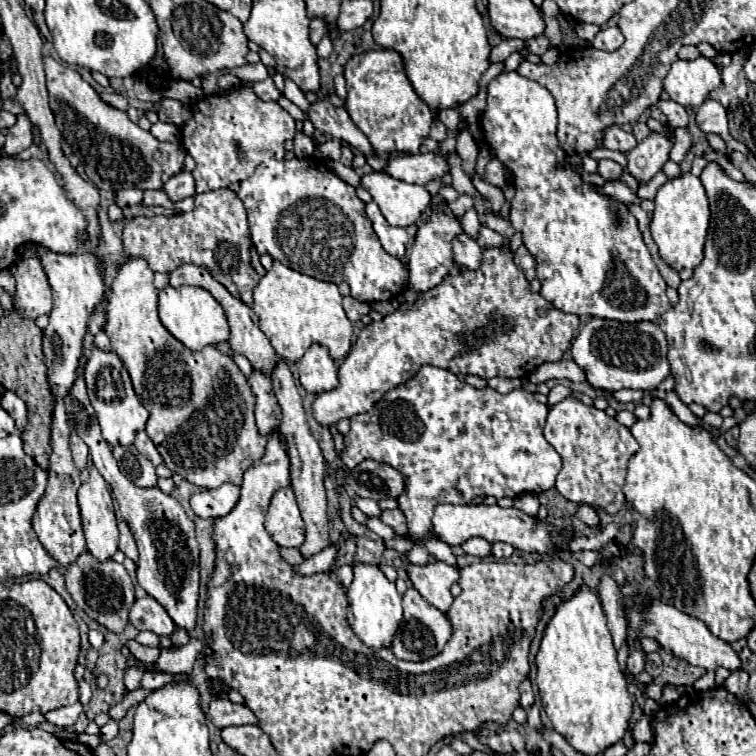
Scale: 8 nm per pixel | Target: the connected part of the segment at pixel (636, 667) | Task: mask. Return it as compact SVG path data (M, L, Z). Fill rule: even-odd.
M632 648L628 656L628 672L632 672L634 676L640 674L644 670L644 660L646 660L646 654L638 648Z

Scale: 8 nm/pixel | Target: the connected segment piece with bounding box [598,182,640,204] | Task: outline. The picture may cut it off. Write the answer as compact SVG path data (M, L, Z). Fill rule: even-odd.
M606 182L604 186L598 188L598 192L606 194L606 196L612 196L612 198L624 202L624 204L630 204L630 202L640 204L640 198L626 184L622 184L622 182Z

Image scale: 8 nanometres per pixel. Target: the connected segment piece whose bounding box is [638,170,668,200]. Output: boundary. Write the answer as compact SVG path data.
M660 170L648 184L642 184L640 188L638 188L638 196L640 198L648 198L648 200L652 200L654 196L656 196L656 192L658 192L658 188L666 182L668 178L666 178L666 174Z

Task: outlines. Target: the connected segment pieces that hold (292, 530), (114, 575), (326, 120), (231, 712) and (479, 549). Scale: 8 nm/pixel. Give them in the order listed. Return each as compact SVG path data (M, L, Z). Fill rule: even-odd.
M292 486L282 488L272 496L266 512L266 530L278 546L298 548L304 542L304 520Z
M82 552L72 564L68 564L64 578L66 590L86 616L96 620L110 632L120 634L124 630L124 626L128 624L128 610L134 602L134 584L122 564L114 560L106 560L100 564L100 560L96 560L90 552Z
M324 96L324 98L320 98L320 102L312 104L308 118L316 130L344 140L346 144L358 148L366 158L376 156L372 152L372 144L368 144L368 138L360 132L360 128L356 128L356 124L352 124L352 118L348 116L346 108L344 106L332 106L328 102L328 96Z
M212 698L208 716L216 728L226 728L226 726L244 726L244 724L256 724L254 712L244 706L244 704L232 704L230 700L222 698Z
M470 538L470 540L466 540L466 542L462 544L462 550L464 550L466 554L478 556L478 558L490 556L490 548L492 548L492 544L486 542L484 538Z

